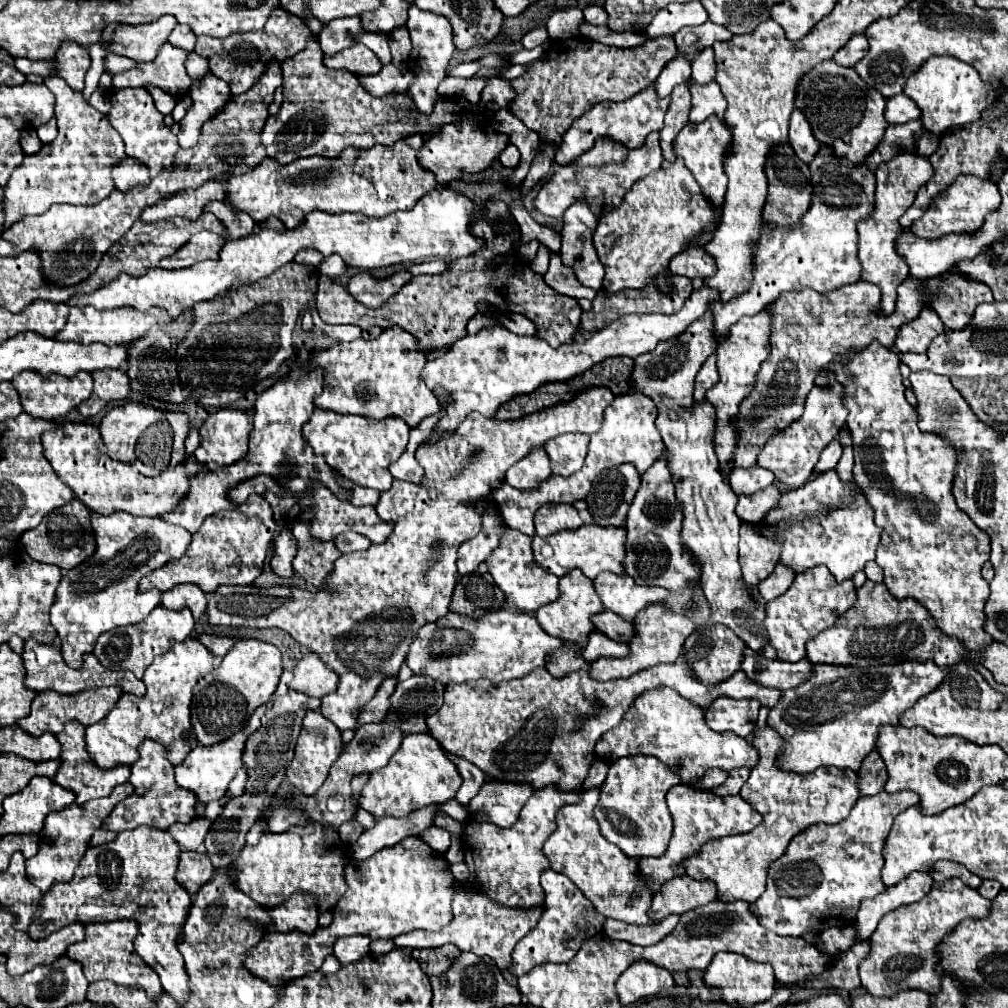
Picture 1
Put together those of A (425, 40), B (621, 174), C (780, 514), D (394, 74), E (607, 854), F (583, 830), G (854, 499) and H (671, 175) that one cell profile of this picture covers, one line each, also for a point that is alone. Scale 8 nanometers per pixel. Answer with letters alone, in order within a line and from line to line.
A
B
C G
D
E F
H

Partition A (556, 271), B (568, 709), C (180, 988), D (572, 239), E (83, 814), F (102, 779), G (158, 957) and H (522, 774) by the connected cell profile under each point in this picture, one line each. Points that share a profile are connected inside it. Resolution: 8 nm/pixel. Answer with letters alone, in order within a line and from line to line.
A
B H
C G
D
E
F

